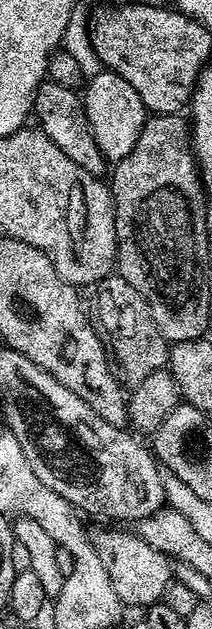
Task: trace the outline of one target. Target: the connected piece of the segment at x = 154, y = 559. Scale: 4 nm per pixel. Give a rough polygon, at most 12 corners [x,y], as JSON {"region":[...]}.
{"region":[[125,528],[92,535],[122,607],[162,601],[171,559]]}

